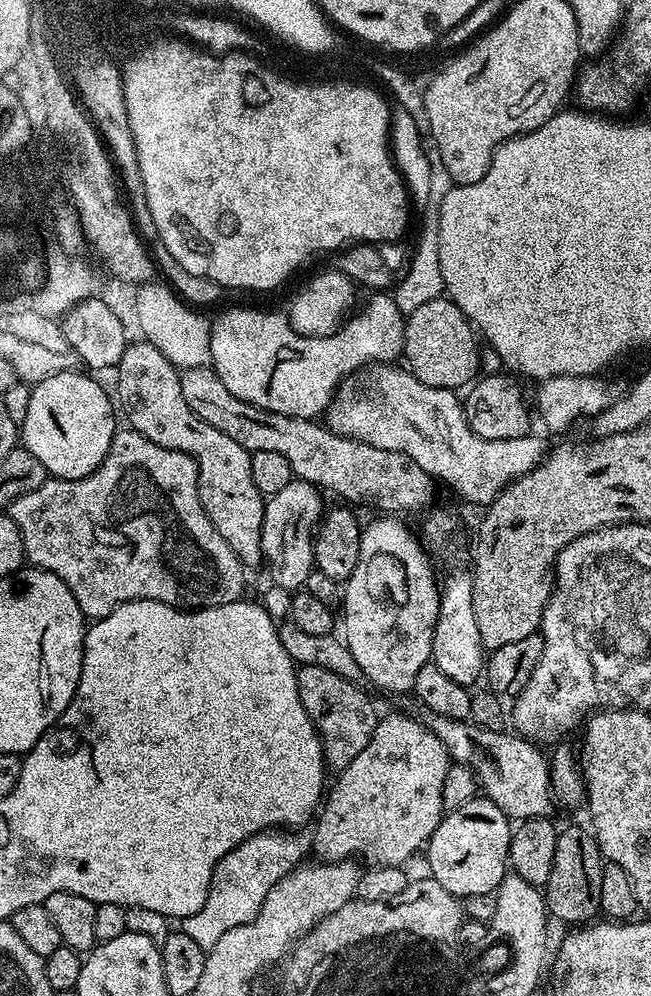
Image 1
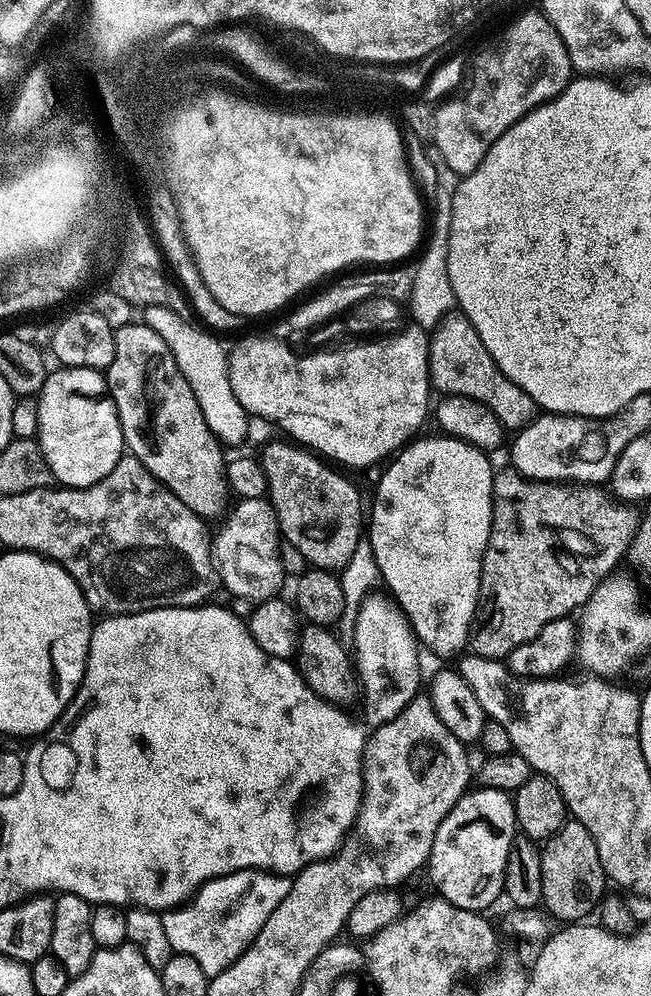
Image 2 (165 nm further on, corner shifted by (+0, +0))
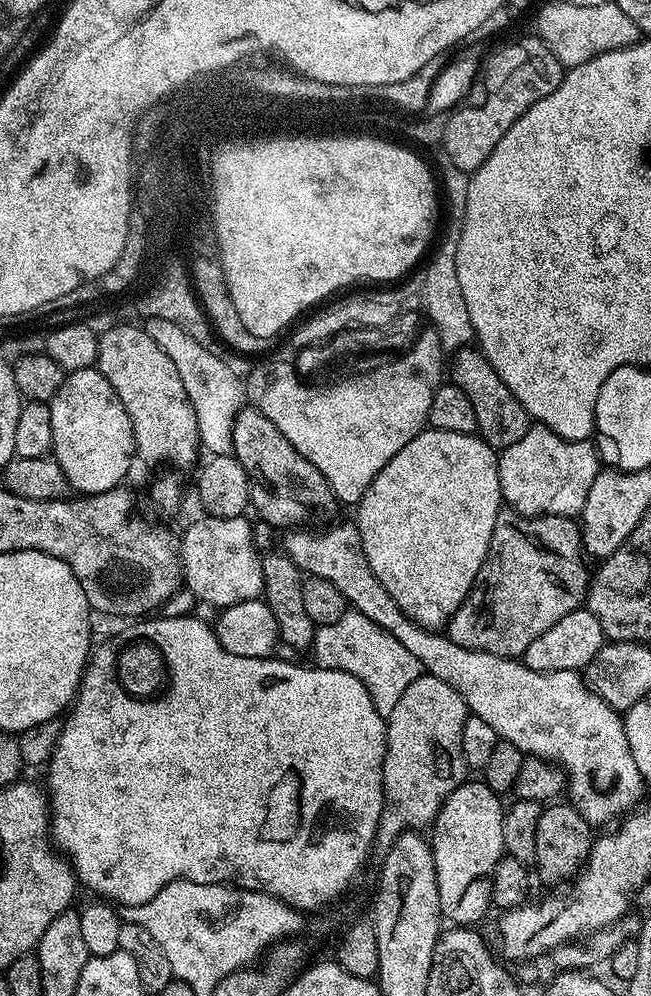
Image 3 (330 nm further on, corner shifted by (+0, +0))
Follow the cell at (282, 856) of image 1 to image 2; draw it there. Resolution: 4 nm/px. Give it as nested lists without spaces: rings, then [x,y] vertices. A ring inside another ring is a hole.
[[[244,868],[240,872],[231,872],[208,880],[187,903],[165,911],[162,915],[162,926],[166,930],[166,938],[170,938],[173,953],[194,958],[194,962],[202,966],[202,970],[209,978],[226,971],[252,945],[258,930],[266,926],[266,918],[270,918],[278,902],[282,902],[282,898],[290,894],[291,885],[289,877],[258,868]]]

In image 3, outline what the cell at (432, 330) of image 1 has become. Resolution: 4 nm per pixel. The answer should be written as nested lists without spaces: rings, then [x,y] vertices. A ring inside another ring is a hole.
[[[466,347],[459,349],[455,356],[454,364],[452,366],[451,363],[450,366],[450,374],[453,383],[467,394],[474,405],[477,431],[481,439],[497,450],[513,445],[522,438],[523,434],[526,434],[526,430],[532,427],[531,416],[522,406],[519,396],[513,394],[506,386],[497,371],[488,364],[482,352]]]

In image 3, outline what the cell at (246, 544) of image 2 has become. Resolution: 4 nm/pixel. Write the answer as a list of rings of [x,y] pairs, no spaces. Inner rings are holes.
[[[204,514],[201,517],[178,540],[183,587],[191,591],[201,605],[213,604],[216,610],[257,599],[264,591],[264,579],[261,553],[252,541],[253,521],[244,516],[218,518]]]

